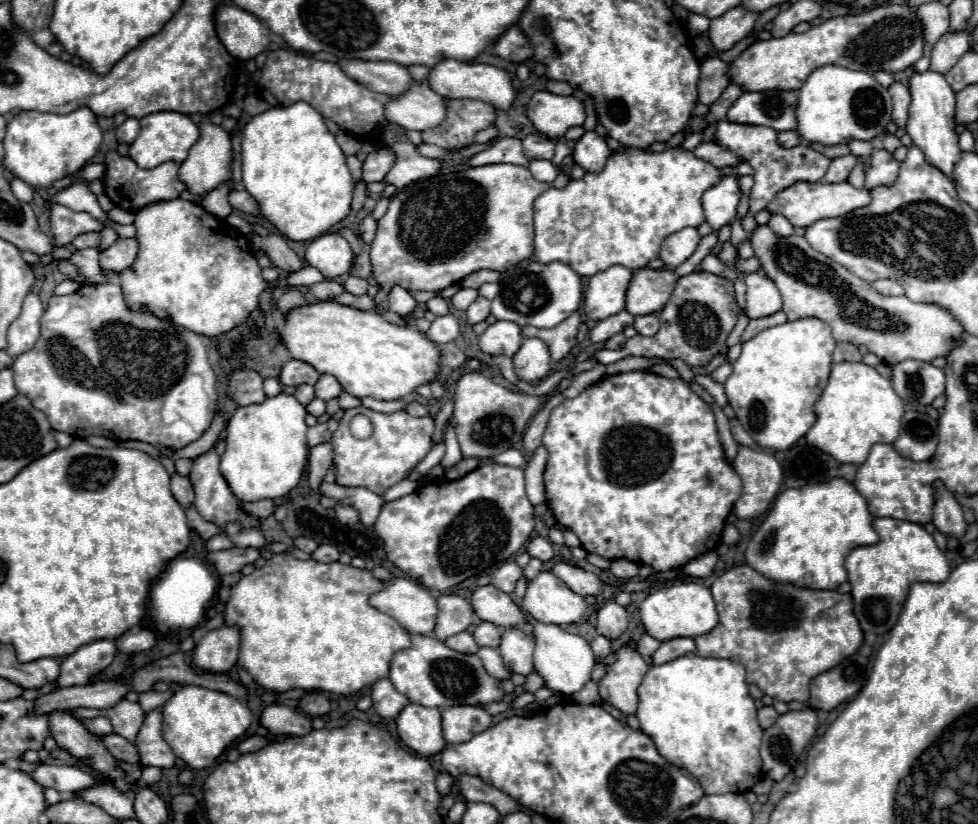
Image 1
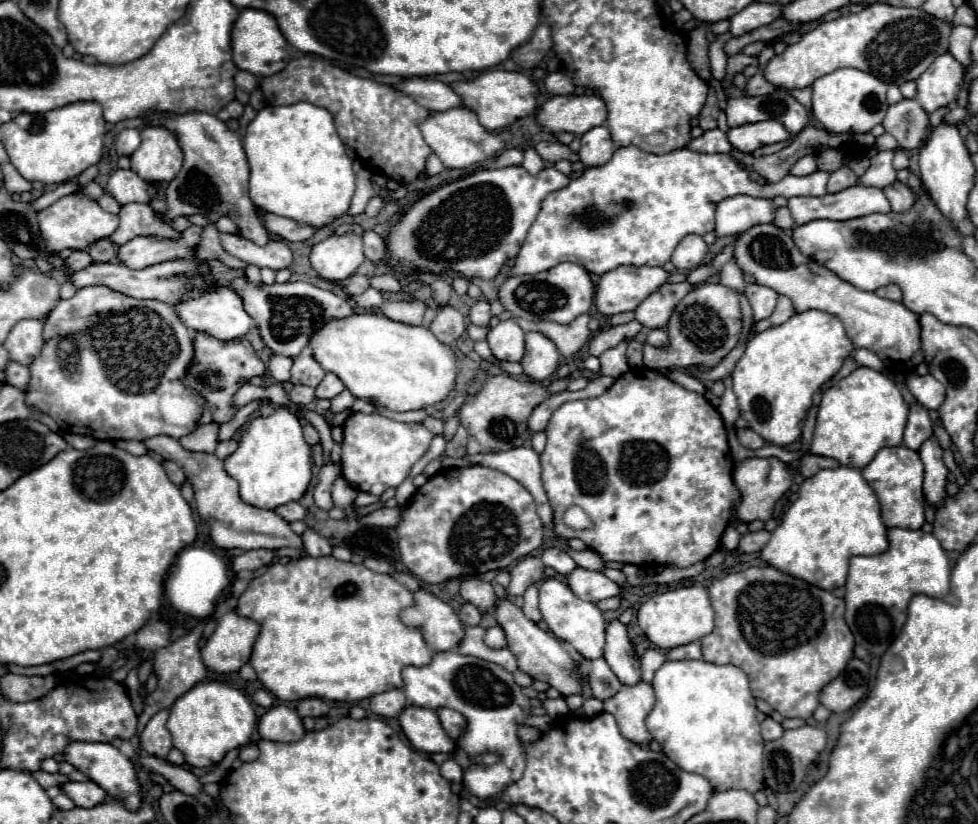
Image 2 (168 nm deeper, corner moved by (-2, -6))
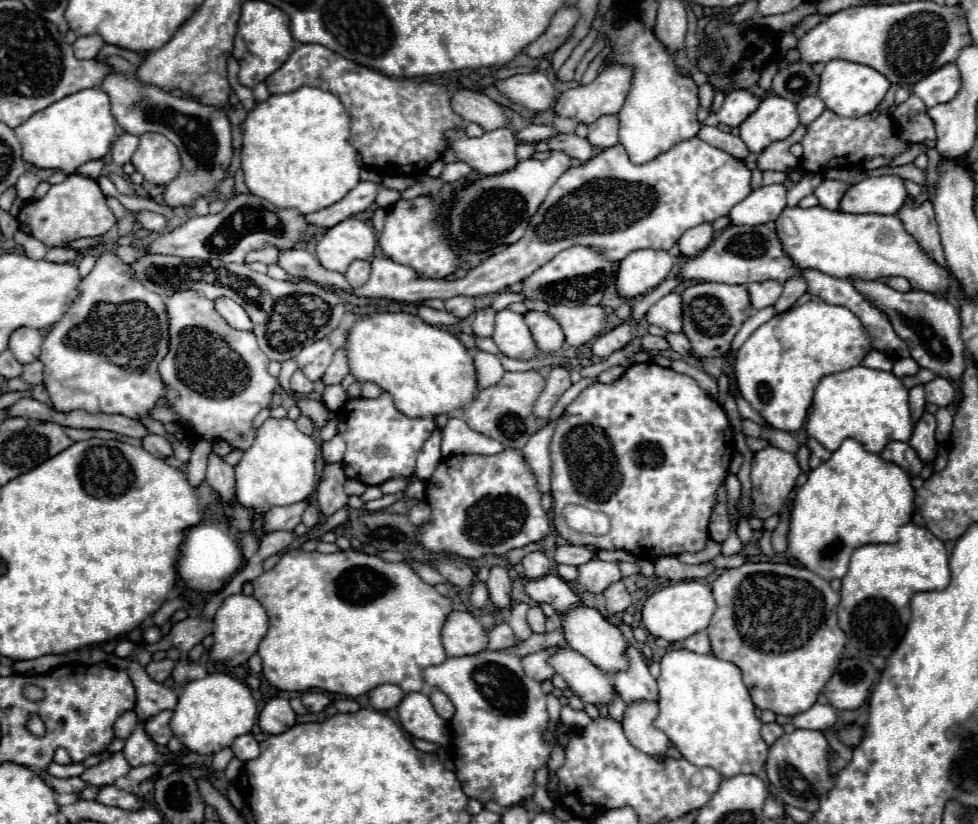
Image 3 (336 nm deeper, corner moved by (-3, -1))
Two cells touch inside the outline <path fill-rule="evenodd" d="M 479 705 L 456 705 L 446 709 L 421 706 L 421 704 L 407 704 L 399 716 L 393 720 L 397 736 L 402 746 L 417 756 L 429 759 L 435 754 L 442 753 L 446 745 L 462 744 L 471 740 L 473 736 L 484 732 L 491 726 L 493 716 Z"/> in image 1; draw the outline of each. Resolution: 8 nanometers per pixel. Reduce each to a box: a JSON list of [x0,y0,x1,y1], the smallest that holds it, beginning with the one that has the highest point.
[[393,704,446,759],[441,705,493,745]]

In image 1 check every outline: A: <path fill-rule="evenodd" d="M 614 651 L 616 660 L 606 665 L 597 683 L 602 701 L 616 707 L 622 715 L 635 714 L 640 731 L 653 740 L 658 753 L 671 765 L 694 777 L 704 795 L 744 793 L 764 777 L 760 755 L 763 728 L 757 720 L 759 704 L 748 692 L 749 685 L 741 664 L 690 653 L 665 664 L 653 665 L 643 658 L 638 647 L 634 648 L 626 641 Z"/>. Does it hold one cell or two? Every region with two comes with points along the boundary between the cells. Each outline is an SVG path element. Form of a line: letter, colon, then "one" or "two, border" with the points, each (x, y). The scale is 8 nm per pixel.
A: two, border (652, 664), (637, 687), (635, 713)

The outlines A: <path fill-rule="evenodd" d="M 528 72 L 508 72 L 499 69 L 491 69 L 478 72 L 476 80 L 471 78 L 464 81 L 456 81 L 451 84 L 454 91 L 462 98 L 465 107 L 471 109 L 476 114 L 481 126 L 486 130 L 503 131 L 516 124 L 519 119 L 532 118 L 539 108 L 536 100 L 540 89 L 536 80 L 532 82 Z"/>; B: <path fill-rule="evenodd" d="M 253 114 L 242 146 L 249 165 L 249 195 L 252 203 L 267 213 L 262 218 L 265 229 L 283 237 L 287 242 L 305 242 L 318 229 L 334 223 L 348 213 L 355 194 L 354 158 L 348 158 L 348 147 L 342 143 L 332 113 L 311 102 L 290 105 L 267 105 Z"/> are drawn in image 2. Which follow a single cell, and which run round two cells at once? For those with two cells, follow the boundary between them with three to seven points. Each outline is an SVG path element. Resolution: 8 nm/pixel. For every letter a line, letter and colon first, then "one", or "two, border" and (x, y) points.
A: one
B: two, border (267, 213), (276, 213), (319, 228)

